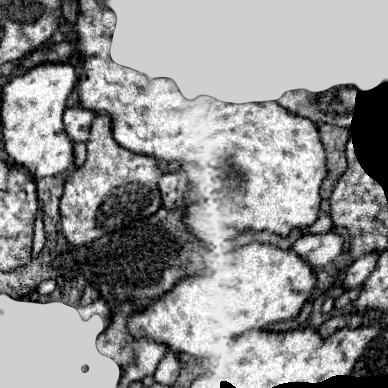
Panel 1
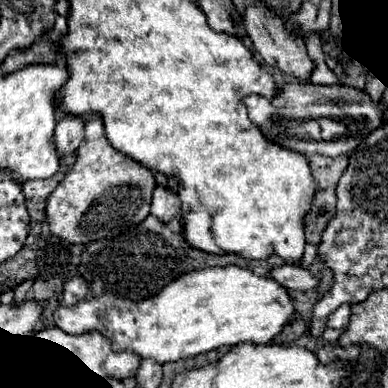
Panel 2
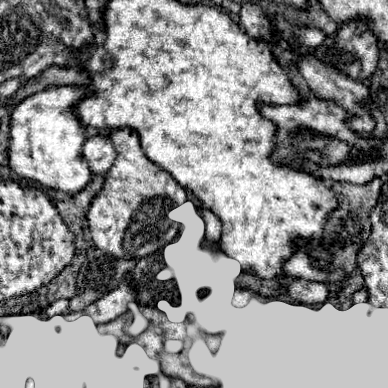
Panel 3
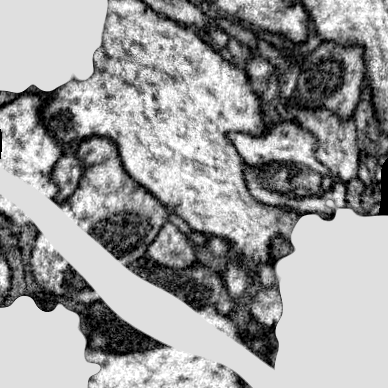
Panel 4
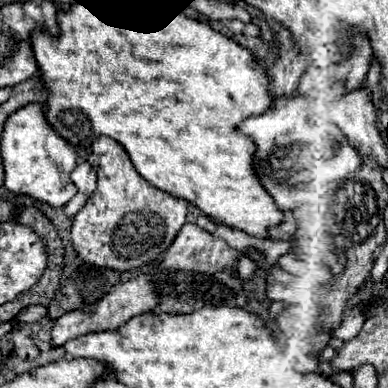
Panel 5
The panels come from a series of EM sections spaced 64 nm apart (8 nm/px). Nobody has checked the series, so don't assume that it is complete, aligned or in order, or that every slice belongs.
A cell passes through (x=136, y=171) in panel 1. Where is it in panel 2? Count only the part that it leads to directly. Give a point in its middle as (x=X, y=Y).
(x=104, y=193)

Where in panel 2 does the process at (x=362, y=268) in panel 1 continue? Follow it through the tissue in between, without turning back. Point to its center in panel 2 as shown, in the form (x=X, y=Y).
(x=340, y=319)

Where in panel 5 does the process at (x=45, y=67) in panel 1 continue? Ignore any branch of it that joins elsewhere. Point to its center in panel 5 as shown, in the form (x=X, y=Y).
(x=38, y=162)

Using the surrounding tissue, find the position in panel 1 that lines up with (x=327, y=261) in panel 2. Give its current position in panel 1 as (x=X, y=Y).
(x=342, y=222)

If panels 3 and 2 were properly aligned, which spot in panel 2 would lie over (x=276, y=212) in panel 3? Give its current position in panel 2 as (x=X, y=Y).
(x=252, y=199)

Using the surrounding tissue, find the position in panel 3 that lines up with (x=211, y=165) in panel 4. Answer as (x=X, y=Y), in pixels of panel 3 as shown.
(x=227, y=135)

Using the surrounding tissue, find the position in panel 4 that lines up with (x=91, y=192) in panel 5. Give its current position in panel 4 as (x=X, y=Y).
(x=68, y=193)

